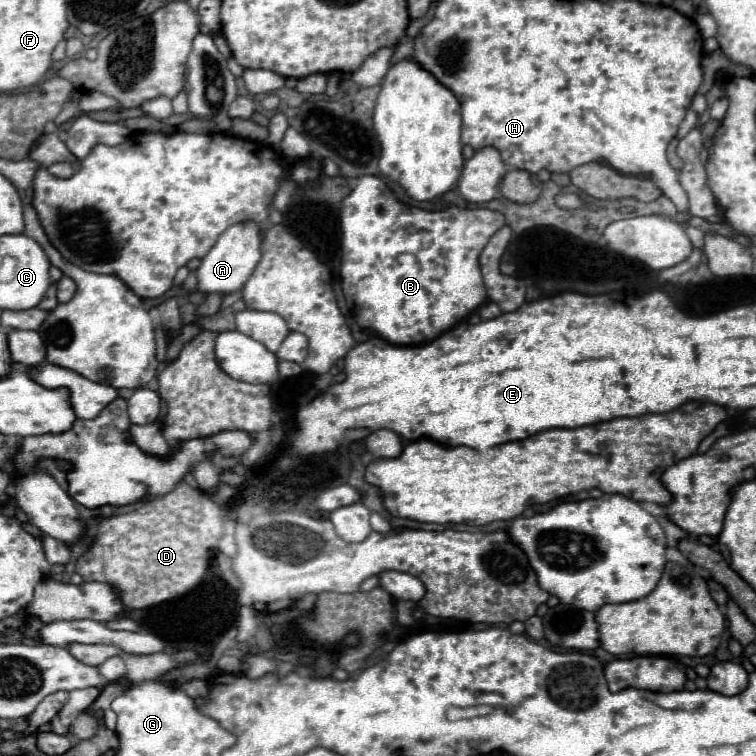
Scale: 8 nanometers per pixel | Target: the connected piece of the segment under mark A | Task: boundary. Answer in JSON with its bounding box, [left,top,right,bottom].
[197,220,261,294]

